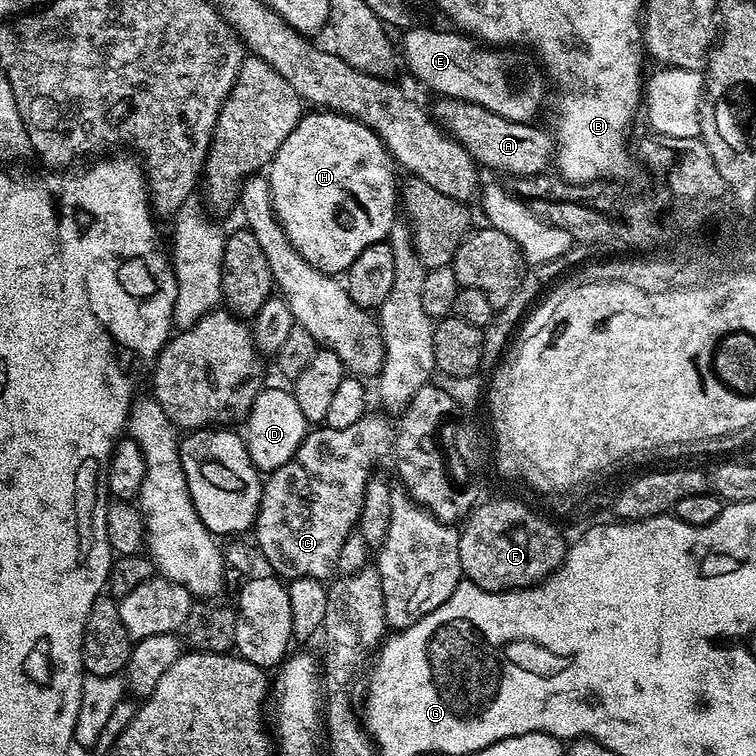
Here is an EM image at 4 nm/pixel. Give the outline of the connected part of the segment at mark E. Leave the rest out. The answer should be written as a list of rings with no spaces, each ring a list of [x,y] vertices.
[[[419,26],[407,29],[403,33],[403,67],[405,64],[414,79],[421,80],[430,91],[437,92],[437,97],[465,100],[507,120],[532,124],[544,104],[546,76],[539,63],[523,51],[485,46],[459,31],[451,31],[435,32],[432,28]]]

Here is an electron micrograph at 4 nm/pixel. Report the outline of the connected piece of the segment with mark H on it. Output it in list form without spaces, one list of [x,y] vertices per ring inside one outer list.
[[[312,110],[309,113],[309,116],[308,113],[301,115],[298,126],[292,131],[290,138],[286,138],[286,142],[282,142],[282,146],[278,146],[278,154],[266,169],[270,194],[272,195],[272,205],[276,211],[277,220],[284,227],[284,233],[288,236],[288,241],[298,250],[298,254],[302,254],[302,258],[306,258],[306,262],[310,262],[310,266],[329,274],[344,274],[347,273],[349,266],[354,262],[354,258],[358,258],[358,254],[362,254],[362,250],[366,250],[366,246],[374,246],[387,241],[389,230],[392,229],[393,224],[397,223],[398,176],[396,180],[395,174],[392,173],[394,161],[388,155],[388,151],[384,149],[383,142],[369,128],[362,126],[357,120],[350,119],[349,116],[340,116],[336,112]]]

